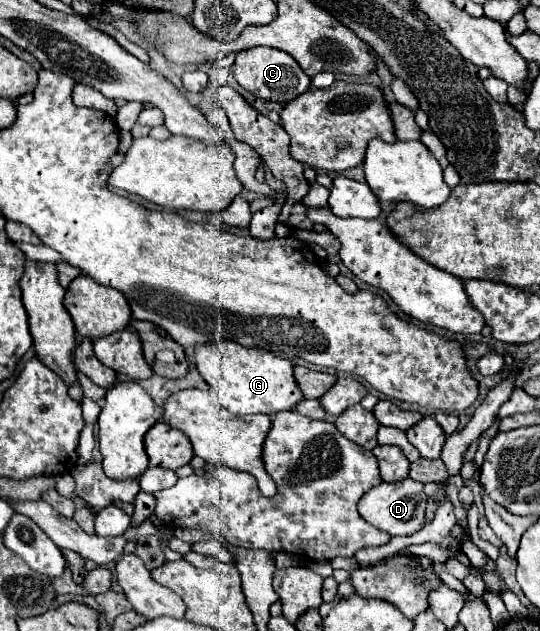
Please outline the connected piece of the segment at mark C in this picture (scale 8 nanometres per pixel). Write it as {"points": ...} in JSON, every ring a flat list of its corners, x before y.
{"points":[[268,46,242,50,240,54,236,54,236,62,234,62,232,70,234,70,236,82,242,88,246,88,250,94,264,98,264,100,280,102,280,104,286,104,286,102,298,98,300,94,304,94,310,88,310,76,306,76,304,70,300,70,300,66,294,62,294,58,290,58,290,54,284,54,284,52,268,48]]}

